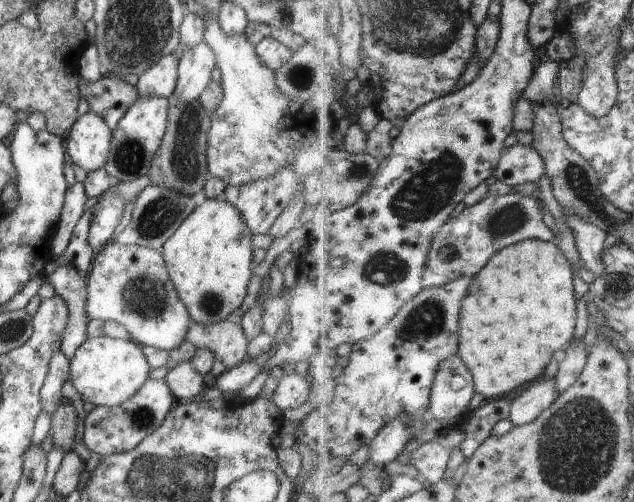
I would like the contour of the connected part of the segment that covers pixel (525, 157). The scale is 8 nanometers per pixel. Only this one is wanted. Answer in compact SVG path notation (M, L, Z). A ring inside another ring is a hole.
M515 145L504 150L494 172L499 184L513 187L535 182L546 174L546 164L531 145Z

